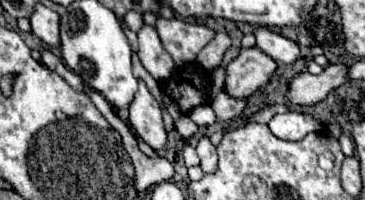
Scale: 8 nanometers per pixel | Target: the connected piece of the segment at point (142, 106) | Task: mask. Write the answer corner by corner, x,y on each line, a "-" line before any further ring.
142,80
130,104
130,122
148,146
152,146
156,152
166,150
166,130
162,124
162,110

